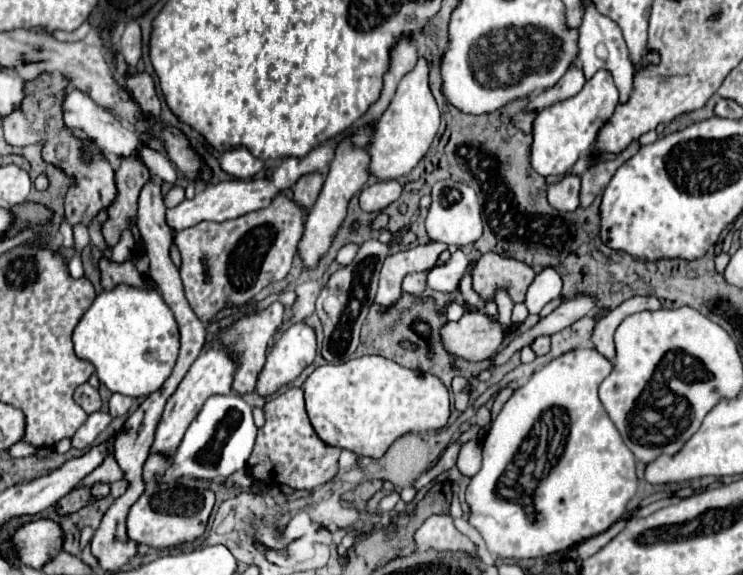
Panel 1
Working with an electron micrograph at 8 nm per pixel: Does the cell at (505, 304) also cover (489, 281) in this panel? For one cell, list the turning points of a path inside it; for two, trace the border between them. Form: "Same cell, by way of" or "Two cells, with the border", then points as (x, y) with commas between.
Two cells, with the border (498, 320), (499, 310), (497, 309), (497, 304), (493, 301), (495, 291), (497, 289), (502, 288), (507, 289), (512, 300), (515, 303)

